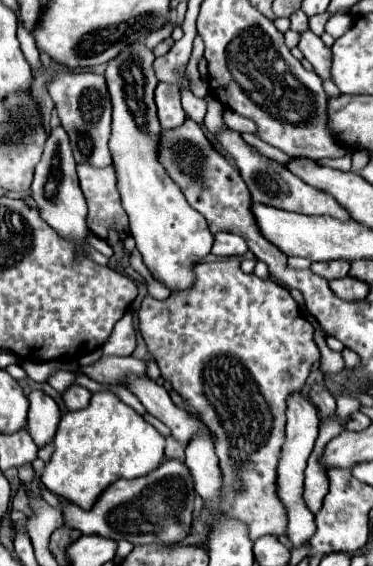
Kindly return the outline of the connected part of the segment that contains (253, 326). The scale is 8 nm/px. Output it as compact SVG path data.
M238 257L198 263L194 273L196 283L190 289L172 291L164 301L156 301L150 295L144 297L138 311L140 333L154 355L162 377L200 411L204 425L214 435L216 455L224 473L224 497L220 509L248 523L250 539L262 535L284 535L286 509L276 497L278 453L284 443L286 401L292 393L302 389L312 365L320 359L320 351L312 341L314 327L284 287L270 279L260 279L254 273L246 275L240 269Z

